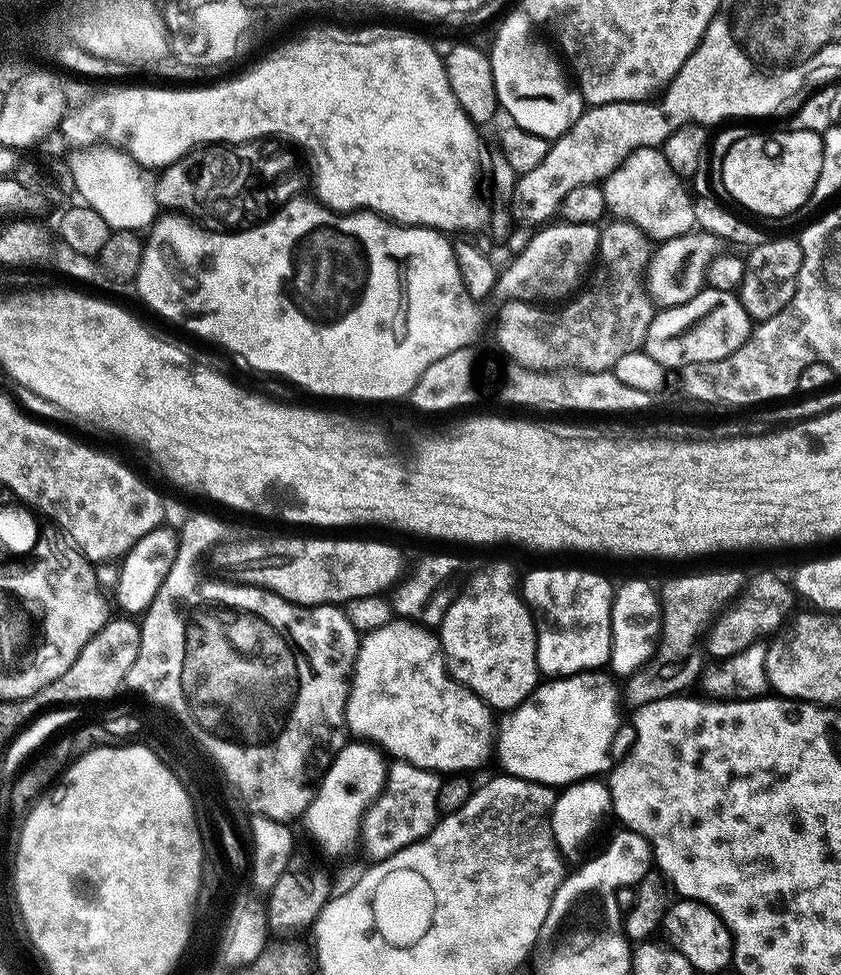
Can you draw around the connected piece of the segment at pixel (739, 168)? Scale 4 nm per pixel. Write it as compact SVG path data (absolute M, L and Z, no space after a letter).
M808 126L793 127L793 132L772 132L769 136L762 133L745 134L726 150L726 158L722 162L722 170L718 173L718 180L724 183L728 196L737 200L745 213L753 212L756 216L784 216L791 217L793 212L808 201L814 190L814 182L818 182L818 174L822 171L822 142L823 135Z

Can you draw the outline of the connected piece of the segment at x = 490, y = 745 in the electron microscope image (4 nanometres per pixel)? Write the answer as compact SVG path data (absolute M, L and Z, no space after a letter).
M393 618L388 624L373 632L363 633L360 649L356 655L356 666L352 674L352 683L348 689L348 701L344 711L344 723L347 731L352 732L353 737L361 741L374 744L381 752L387 754L393 761L404 760L407 764L413 764L419 768L425 768L437 774L468 774L471 768L480 768L488 759L494 756L494 745L496 743L497 721L494 719L493 709L489 708L483 700L480 700L473 692L465 688L455 675L450 674L449 665L446 663L444 649L440 647L440 638L435 631L427 632L424 628L419 628L416 622L408 618Z

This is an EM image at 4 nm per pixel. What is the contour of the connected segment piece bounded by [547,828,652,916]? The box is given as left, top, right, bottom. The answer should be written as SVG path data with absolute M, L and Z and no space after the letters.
M622 828L596 857L584 863L576 872L565 875L547 911L549 916L564 916L568 904L613 904L619 888L635 887L651 871L651 844L634 831Z

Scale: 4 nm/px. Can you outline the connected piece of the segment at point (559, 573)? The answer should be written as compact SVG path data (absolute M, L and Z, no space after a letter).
M536 568L522 576L522 595L525 604L532 611L532 618L536 622L536 661L541 673L548 678L559 678L561 676L573 676L579 672L591 672L600 670L608 664L610 650L612 649L612 597L614 595L614 584L611 584L604 576L596 572L587 572L584 568Z

